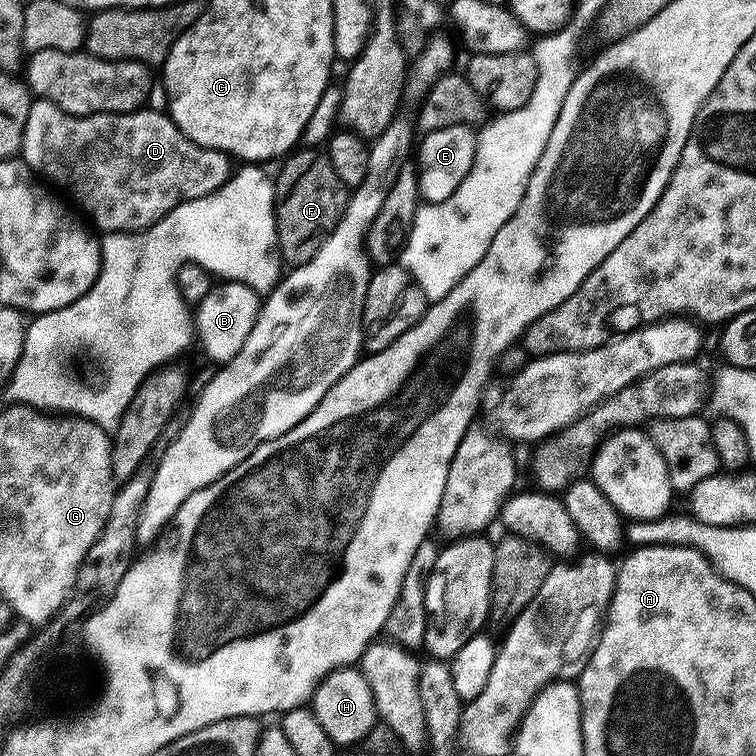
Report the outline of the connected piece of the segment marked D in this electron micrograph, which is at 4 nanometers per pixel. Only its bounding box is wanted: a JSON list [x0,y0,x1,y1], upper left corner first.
[20,98,234,234]

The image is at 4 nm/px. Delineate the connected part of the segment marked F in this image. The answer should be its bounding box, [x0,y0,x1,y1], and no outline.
[274,158,349,265]

